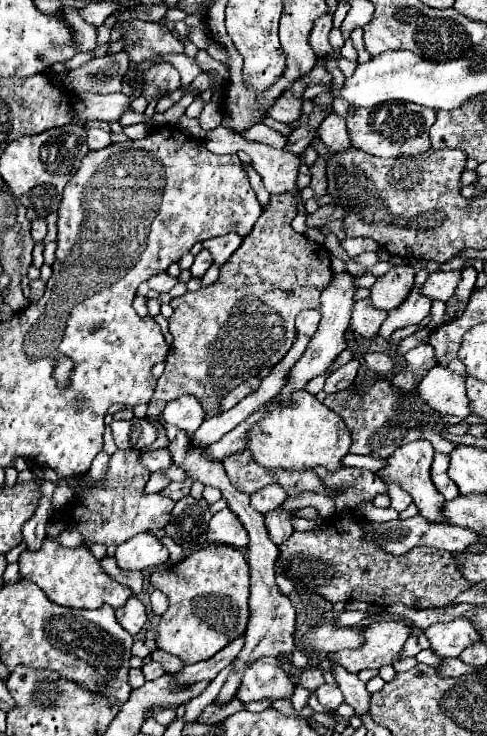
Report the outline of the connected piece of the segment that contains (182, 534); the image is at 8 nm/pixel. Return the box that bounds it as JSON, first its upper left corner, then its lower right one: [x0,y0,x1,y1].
[164,495,212,551]

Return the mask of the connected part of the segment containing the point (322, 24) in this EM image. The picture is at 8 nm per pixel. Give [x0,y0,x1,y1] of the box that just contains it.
[310,15,334,57]

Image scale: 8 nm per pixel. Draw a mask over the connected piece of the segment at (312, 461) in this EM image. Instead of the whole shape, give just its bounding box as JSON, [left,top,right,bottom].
[246,391,350,471]

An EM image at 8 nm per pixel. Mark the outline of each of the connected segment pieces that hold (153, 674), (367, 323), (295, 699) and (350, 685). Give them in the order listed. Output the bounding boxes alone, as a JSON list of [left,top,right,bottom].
[[142,661,166,681],[350,299,386,337],[292,685,308,713],[332,663,370,719]]

